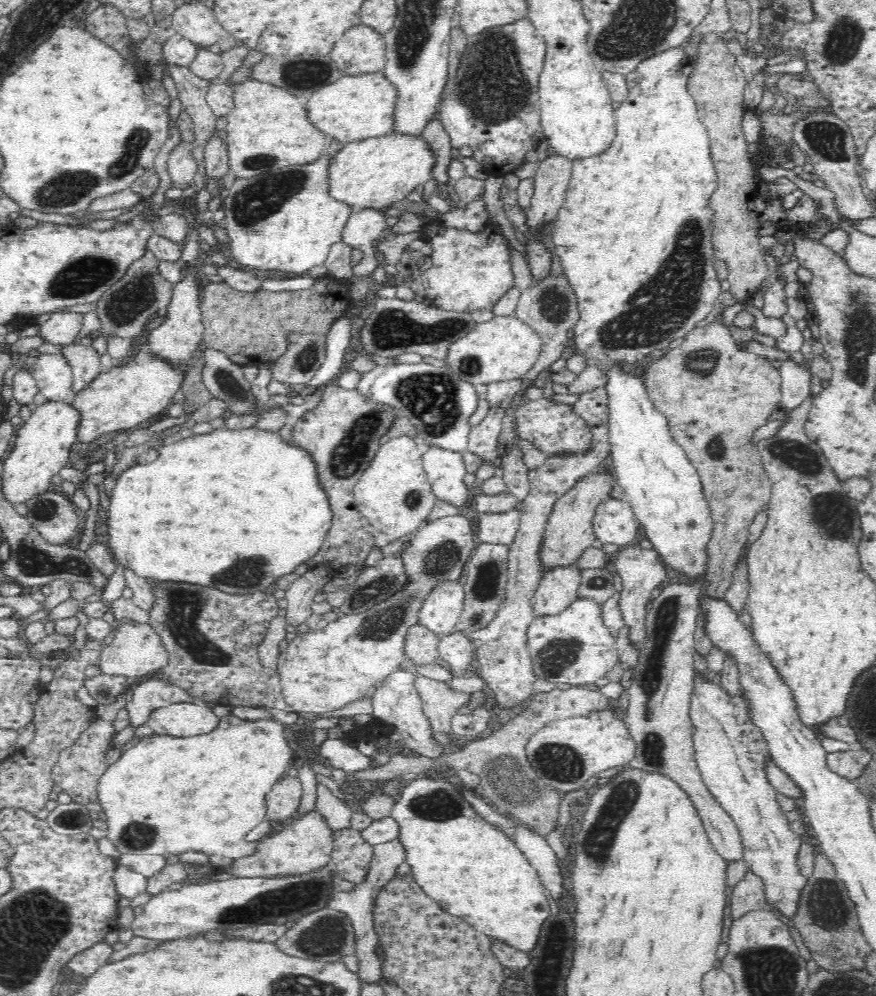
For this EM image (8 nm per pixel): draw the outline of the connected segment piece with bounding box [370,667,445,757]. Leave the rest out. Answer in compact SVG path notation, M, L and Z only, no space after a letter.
M398 667L388 673L371 692L371 715L396 728L397 732L402 735L405 750L435 757L443 753L445 749L439 748L431 738L431 730L426 715L423 713L420 695L414 687L415 678L414 674L407 672L403 667Z

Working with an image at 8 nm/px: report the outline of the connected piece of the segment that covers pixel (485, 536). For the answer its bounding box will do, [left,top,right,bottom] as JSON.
[474,508,520,544]

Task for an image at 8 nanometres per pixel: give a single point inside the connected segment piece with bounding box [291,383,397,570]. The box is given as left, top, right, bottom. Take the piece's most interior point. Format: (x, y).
(341, 433)

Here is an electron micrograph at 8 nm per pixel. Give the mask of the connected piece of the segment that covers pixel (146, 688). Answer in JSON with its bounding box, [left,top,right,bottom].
[126,678,192,729]

